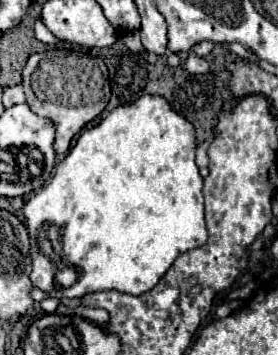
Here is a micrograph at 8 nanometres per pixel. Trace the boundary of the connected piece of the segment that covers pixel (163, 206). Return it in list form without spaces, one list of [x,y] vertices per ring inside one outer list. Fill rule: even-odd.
[[[142,95],[132,105],[114,109],[94,129],[84,131],[66,159],[56,165],[52,181],[22,207],[30,235],[32,285],[56,299],[76,299],[96,291],[120,291],[128,295],[152,291],[182,253],[204,245],[208,239],[202,177],[194,163],[194,153],[196,139],[192,125],[174,113],[162,97]],[[60,267],[78,269],[78,281],[60,289],[54,281]]]

